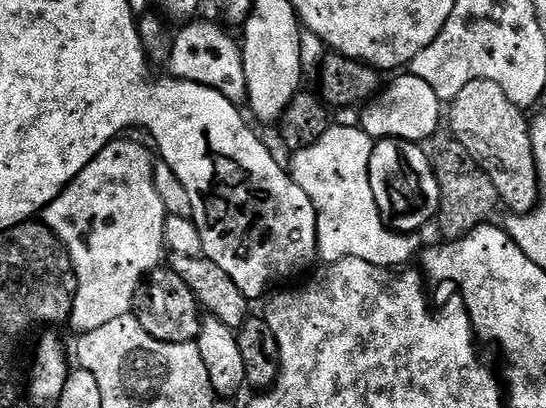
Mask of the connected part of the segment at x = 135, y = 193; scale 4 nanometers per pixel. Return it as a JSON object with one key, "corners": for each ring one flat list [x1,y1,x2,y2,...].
{"corners":[[124,138,113,140,64,187,54,202,44,207,42,222,63,242,76,271,76,297,70,324,77,328,77,333,98,330,98,326,106,326,114,318,129,315,142,281,161,267,160,259,166,256,164,220,169,214,154,182,156,164,153,153,149,152,140,144,127,144]]}

